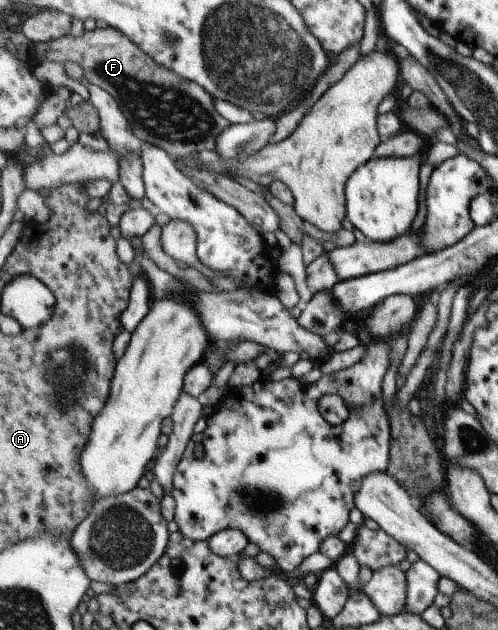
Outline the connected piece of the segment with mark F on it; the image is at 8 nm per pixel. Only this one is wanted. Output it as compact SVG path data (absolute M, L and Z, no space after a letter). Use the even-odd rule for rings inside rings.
M115 27L96 28L87 31L87 34L79 38L73 38L69 34L51 42L39 43L35 45L35 51L42 61L51 60L51 62L61 64L70 61L80 65L88 82L101 86L103 90L114 96L115 100L118 100L119 108L129 120L133 132L141 140L161 146L174 160L187 158L193 154L214 154L218 149L218 139L232 126L232 123L217 111L216 100L205 88L201 88L195 82L182 79L173 69L155 62L155 59L139 47L138 43L134 43L131 38Z

